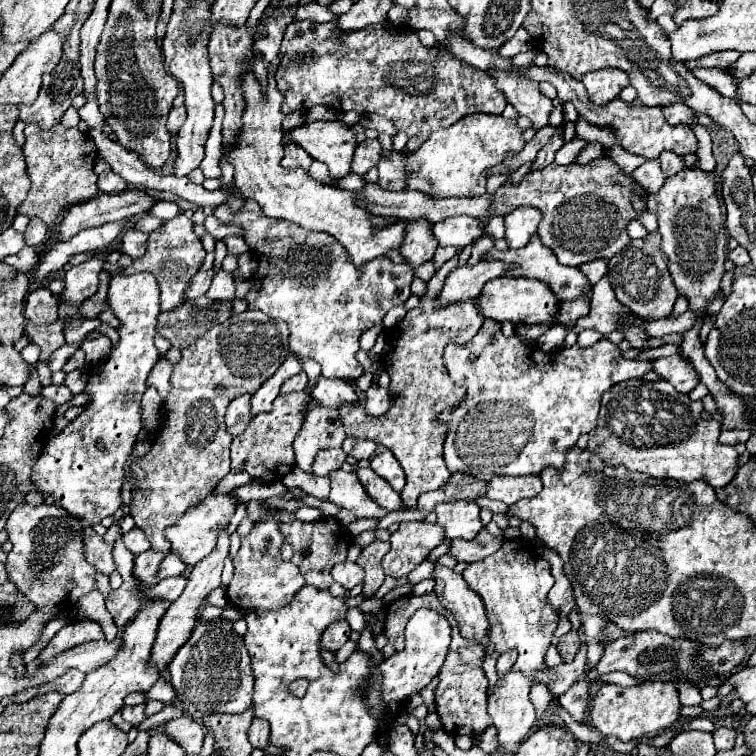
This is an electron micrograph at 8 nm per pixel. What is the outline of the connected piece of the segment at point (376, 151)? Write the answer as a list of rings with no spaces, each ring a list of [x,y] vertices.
[[[365,140],[365,142],[361,142],[357,146],[357,150],[355,150],[355,158],[353,158],[353,166],[351,166],[353,172],[359,174],[359,176],[367,174],[373,166],[377,166],[381,152],[383,152],[383,148],[381,148],[379,140]]]

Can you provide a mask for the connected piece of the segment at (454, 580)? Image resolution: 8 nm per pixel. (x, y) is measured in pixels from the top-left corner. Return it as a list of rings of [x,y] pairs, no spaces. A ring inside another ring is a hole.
[[[435,568],[433,580],[435,580],[433,592],[437,594],[439,602],[453,612],[461,628],[461,636],[489,644],[489,622],[479,594],[475,594],[467,586],[461,574],[449,568]]]

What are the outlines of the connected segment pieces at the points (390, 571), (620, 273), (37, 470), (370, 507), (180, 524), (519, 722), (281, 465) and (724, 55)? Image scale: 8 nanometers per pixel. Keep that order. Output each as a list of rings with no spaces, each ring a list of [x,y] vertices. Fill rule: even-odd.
[[[403,522],[399,530],[391,534],[391,550],[383,556],[383,572],[385,576],[403,578],[415,566],[419,566],[441,540],[445,538],[443,528],[439,524],[423,524],[423,522]]]
[[[647,234],[641,240],[631,240],[623,252],[613,256],[609,260],[607,278],[613,286],[615,298],[633,314],[645,320],[661,320],[673,312],[673,304],[679,292],[675,292],[675,284],[671,284],[671,274],[667,272],[667,256],[663,256],[659,238],[653,234]]]
[[[149,272],[111,276],[109,306],[121,322],[121,340],[113,346],[111,356],[91,370],[85,388],[91,400],[85,410],[59,436],[47,440],[29,476],[41,494],[51,496],[69,516],[89,524],[99,524],[121,506],[121,484],[127,474],[125,462],[141,430],[141,396],[147,388],[147,376],[161,356],[153,344],[159,316],[159,284],[155,276]],[[97,442],[103,442],[103,448]]]
[[[335,470],[329,474],[329,482],[331,482],[329,502],[351,510],[357,518],[383,518],[387,514],[383,508],[379,508],[379,504],[375,504],[367,496],[355,472]]]
[[[209,494],[207,500],[203,500],[203,504],[195,504],[195,508],[189,508],[181,516],[181,520],[177,520],[177,524],[167,528],[165,532],[167,540],[171,542],[171,552],[177,552],[187,566],[195,566],[215,548],[217,536],[221,530],[229,526],[229,520],[235,514],[237,504],[239,504],[239,498],[233,494]]]
[[[513,668],[497,680],[497,684],[493,686],[493,692],[487,700],[487,712],[493,718],[493,726],[499,732],[499,746],[505,752],[515,754],[519,750],[519,744],[525,740],[527,732],[531,730],[533,722],[535,722],[535,706],[529,700],[529,690],[531,690],[531,680],[527,680],[527,676],[523,676],[521,672],[515,672]]]
[[[289,392],[279,394],[273,402],[271,412],[257,414],[243,434],[239,434],[231,444],[231,470],[249,472],[251,478],[263,480],[263,482],[275,482],[281,480],[291,468],[295,466],[295,452],[293,452],[293,440],[297,432],[303,426],[305,410],[313,406],[315,402],[309,400],[305,392]]]
[[[735,50],[716,52],[696,60],[687,61],[685,65],[689,70],[694,70],[697,67],[729,68],[741,55],[741,52]]]

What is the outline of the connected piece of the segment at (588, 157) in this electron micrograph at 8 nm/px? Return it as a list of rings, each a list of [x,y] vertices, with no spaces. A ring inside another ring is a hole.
[[[589,142],[587,148],[579,154],[577,162],[579,162],[579,164],[587,164],[587,162],[591,162],[591,160],[595,160],[595,158],[601,158],[601,154],[603,154],[603,146],[601,146],[599,142]]]

